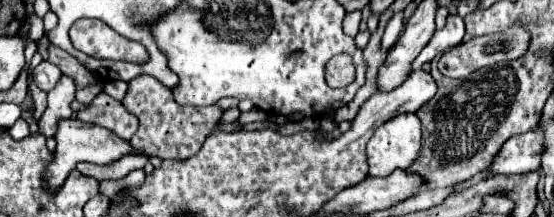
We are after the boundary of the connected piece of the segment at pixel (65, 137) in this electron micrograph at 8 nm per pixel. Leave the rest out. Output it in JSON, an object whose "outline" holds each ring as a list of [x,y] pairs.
{"outline":[[[60,119],[54,137],[56,137],[58,145],[56,145],[54,161],[46,169],[48,189],[56,189],[58,185],[62,185],[64,179],[68,177],[68,173],[74,169],[74,165],[78,161],[90,161],[90,163],[98,163],[98,165],[108,165],[108,163],[120,159],[126,153],[136,153],[136,149],[132,149],[128,141],[120,139],[118,135],[110,133],[108,129],[104,129],[100,125],[84,123],[80,119]]]}

